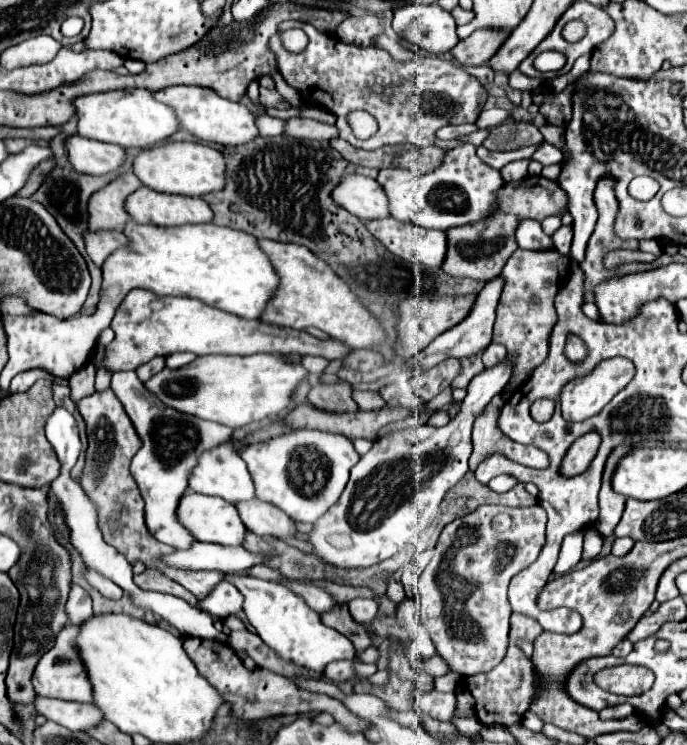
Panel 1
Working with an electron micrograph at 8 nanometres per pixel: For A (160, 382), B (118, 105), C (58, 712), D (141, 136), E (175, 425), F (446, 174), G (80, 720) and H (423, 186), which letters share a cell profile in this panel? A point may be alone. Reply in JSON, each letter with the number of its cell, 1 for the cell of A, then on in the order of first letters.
{"A":1,"B":2,"C":3,"D":2,"E":4,"F":5,"G":3,"H":5}

